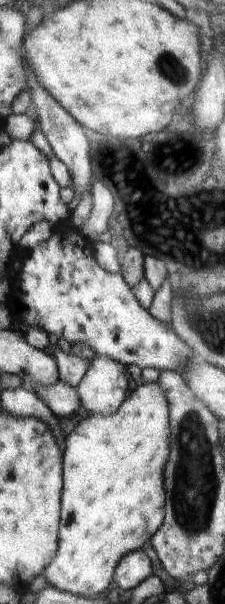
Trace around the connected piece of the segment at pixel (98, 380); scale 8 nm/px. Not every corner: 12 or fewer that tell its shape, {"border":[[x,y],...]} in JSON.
{"border":[[95,356],[77,385],[90,415],[126,400],[123,363]]}

